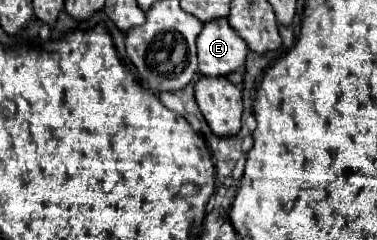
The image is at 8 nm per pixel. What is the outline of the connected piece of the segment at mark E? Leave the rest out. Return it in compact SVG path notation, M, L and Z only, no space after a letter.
M226 18L204 24L198 36L198 62L202 76L228 76L246 60L246 44L230 30Z

